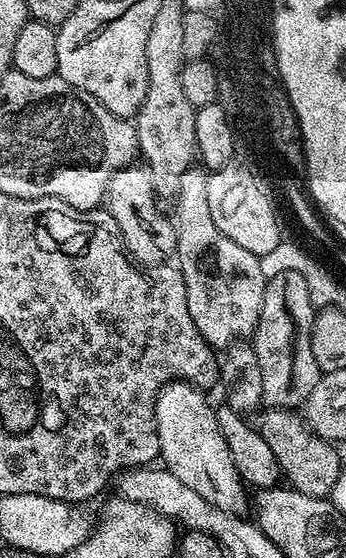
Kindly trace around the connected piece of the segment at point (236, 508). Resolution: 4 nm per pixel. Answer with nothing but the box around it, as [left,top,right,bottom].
[156,380,248,517]

